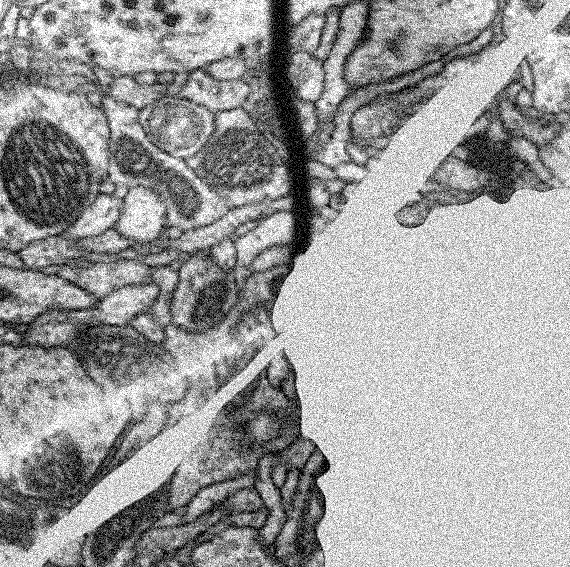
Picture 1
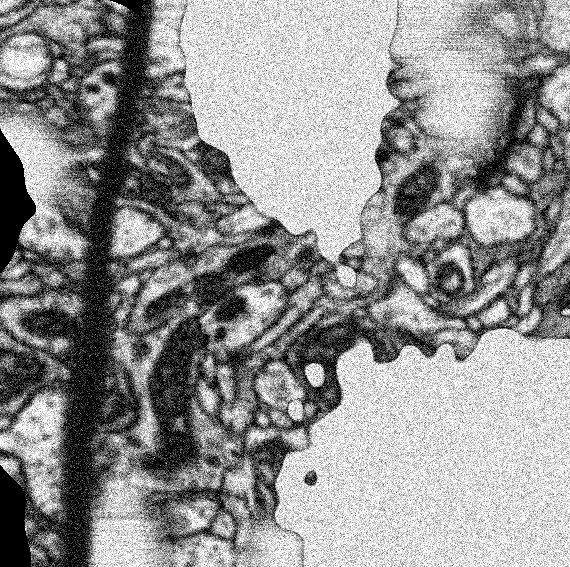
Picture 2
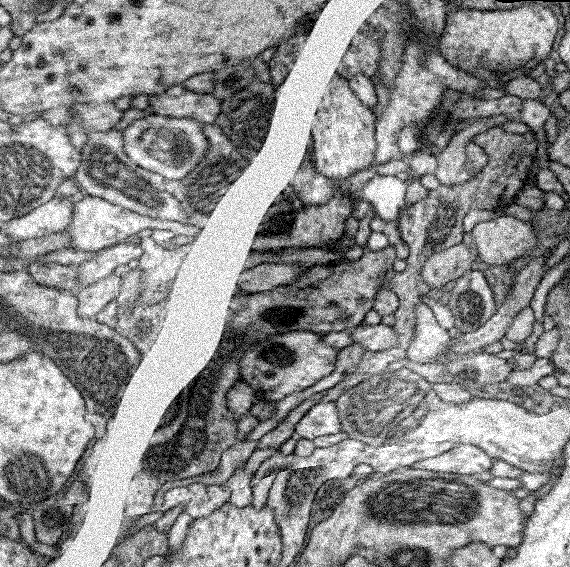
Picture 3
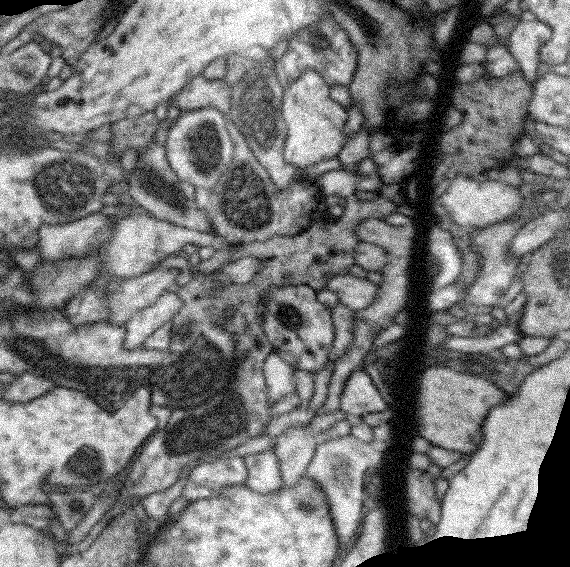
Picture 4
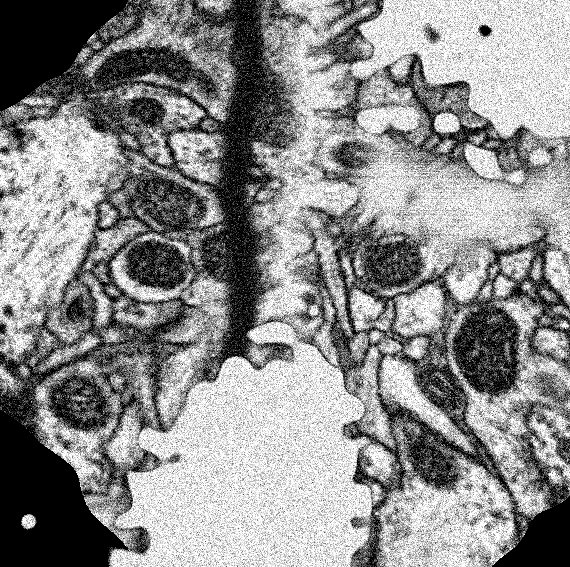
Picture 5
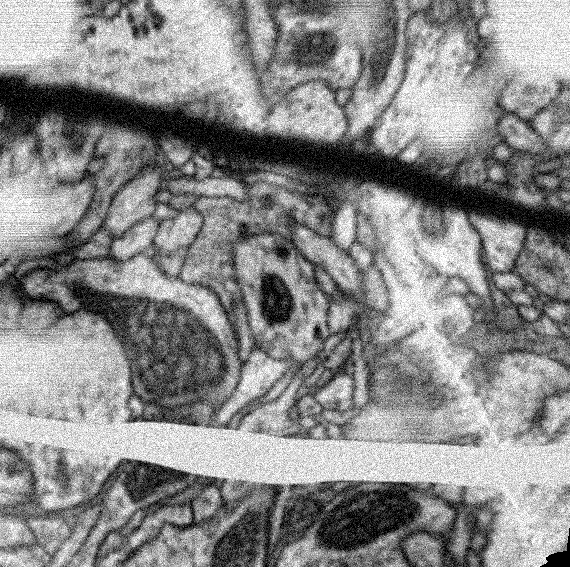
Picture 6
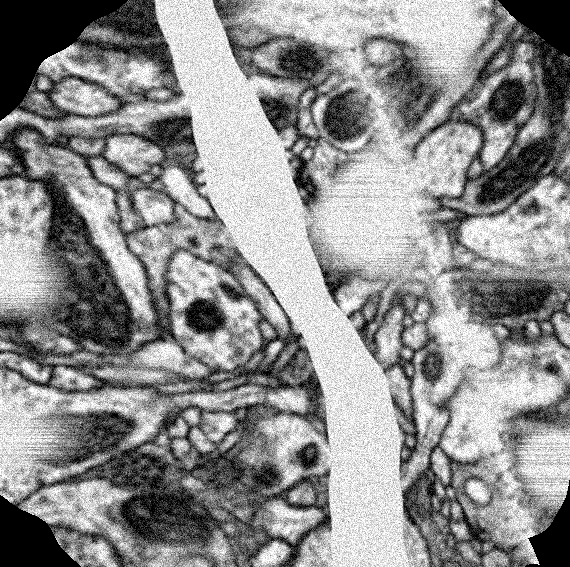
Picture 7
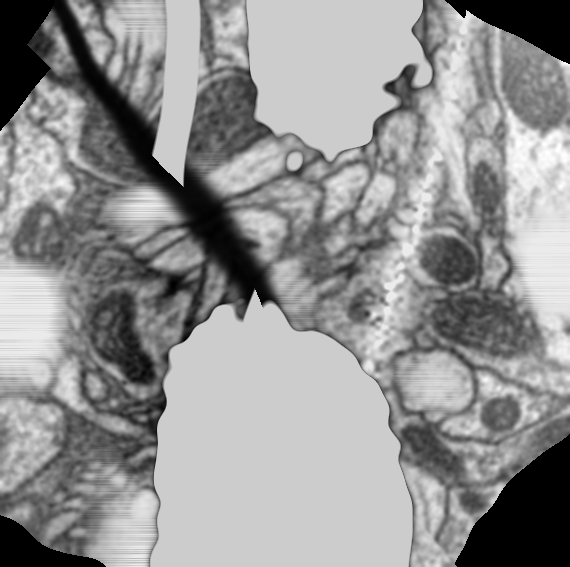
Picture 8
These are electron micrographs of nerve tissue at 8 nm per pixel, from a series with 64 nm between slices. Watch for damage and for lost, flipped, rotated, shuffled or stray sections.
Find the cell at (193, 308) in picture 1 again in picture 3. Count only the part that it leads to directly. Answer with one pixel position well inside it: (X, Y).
(161, 266)

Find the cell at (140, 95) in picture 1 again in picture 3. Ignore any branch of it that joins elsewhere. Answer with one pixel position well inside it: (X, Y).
(98, 118)

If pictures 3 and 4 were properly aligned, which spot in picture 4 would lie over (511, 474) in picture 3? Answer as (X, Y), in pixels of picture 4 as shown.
(428, 449)

